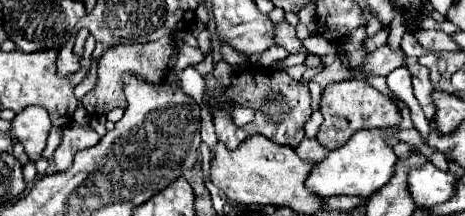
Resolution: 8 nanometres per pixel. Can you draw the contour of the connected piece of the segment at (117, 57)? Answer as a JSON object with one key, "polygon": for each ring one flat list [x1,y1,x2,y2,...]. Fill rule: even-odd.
{"polygon":[[171,36,161,38,157,42,147,42,147,44,129,44,129,46,113,46,109,48,101,58,99,58,99,68,97,68,97,84,93,86,91,92,87,92,81,102,85,110,91,116,107,116,113,108,125,108,125,92,123,92,123,74,139,74,143,80,155,84,161,82,167,72,169,72,169,58,175,52,175,42]]}

